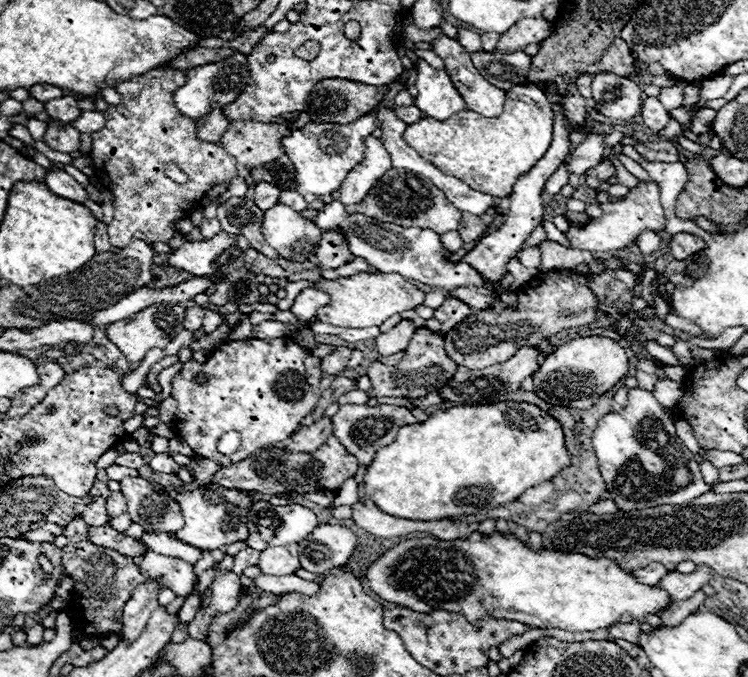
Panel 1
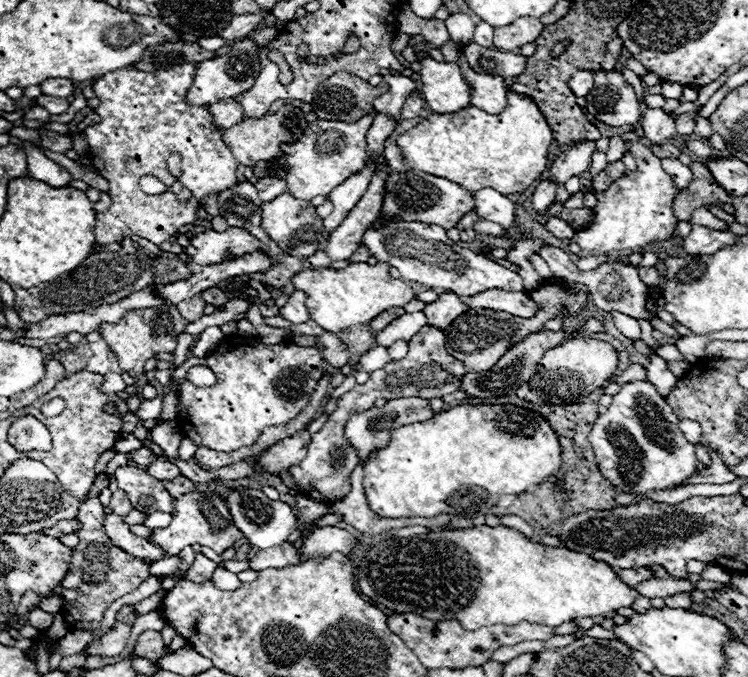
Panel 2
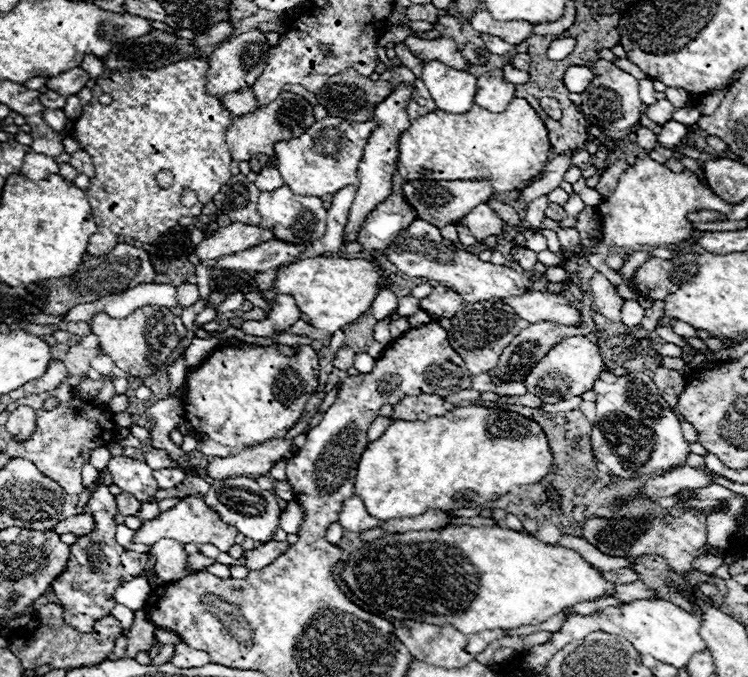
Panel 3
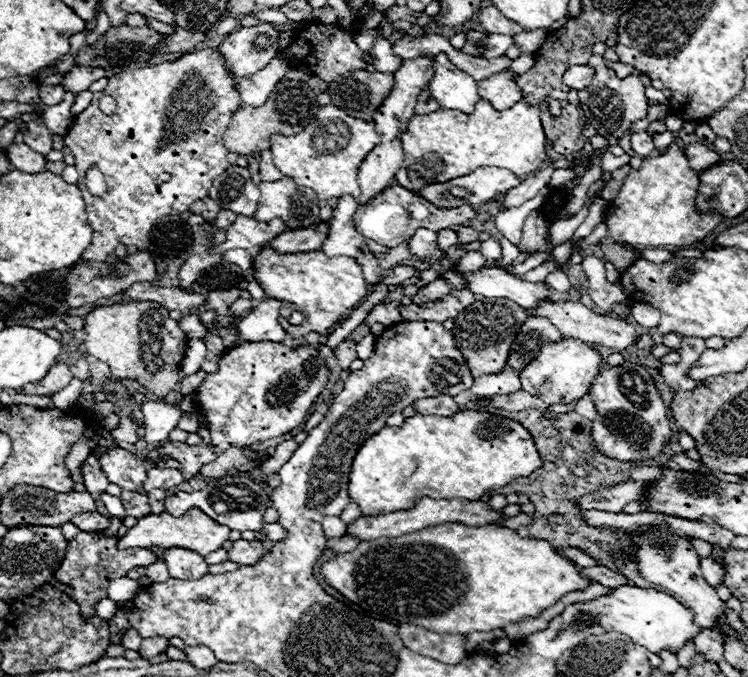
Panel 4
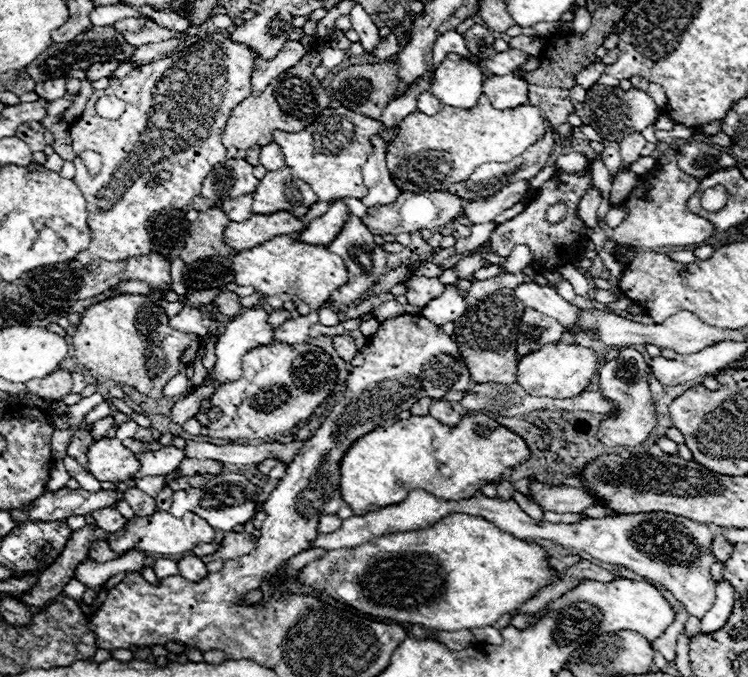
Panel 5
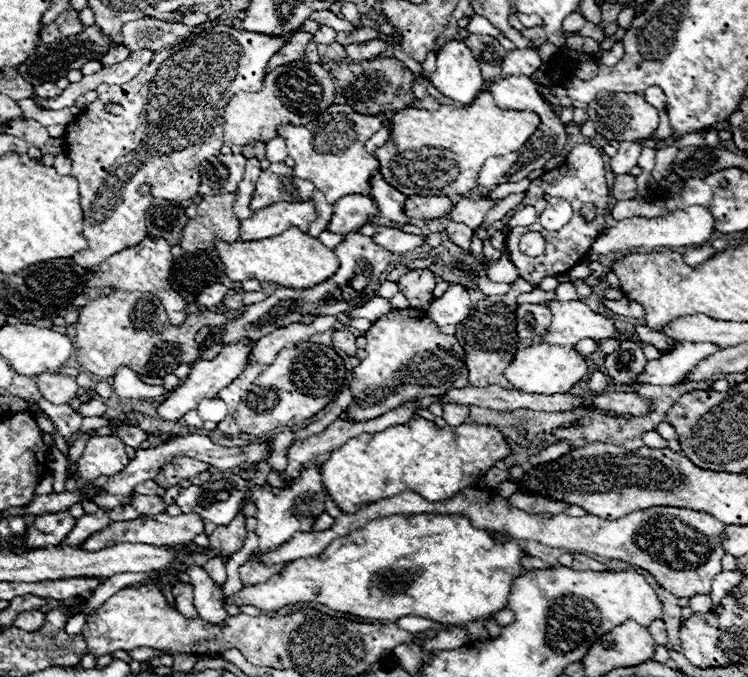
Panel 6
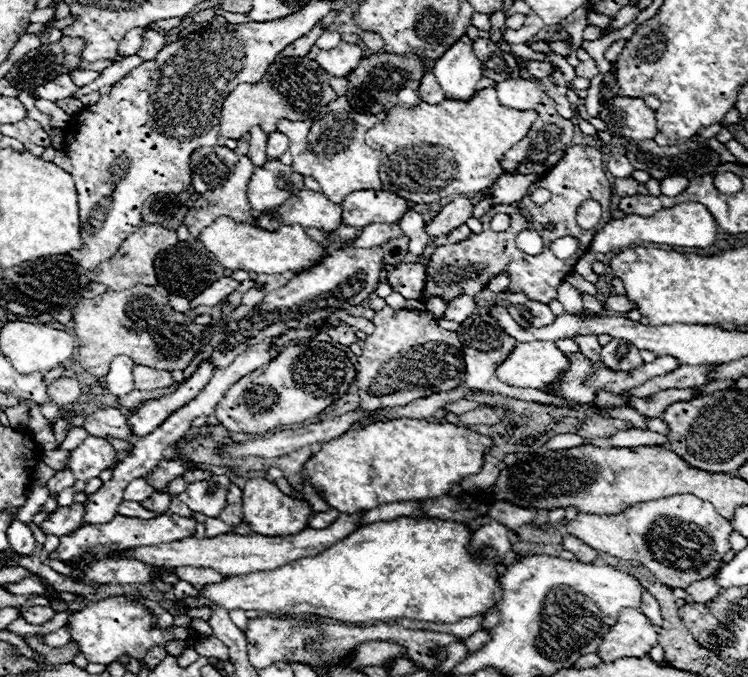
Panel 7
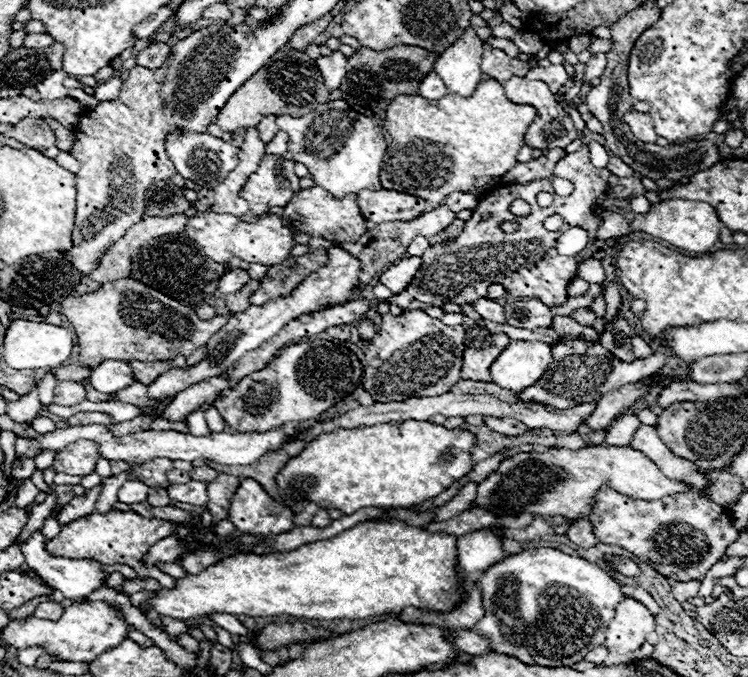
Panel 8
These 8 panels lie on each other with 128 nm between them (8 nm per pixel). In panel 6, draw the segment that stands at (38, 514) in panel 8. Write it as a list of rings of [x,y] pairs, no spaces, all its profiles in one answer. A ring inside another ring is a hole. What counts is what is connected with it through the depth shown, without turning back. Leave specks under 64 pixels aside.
[[[84,434],[84,436],[80,436],[80,438],[70,446],[70,450],[68,450],[68,468],[76,464],[76,460],[80,458],[80,454],[82,454],[82,450],[84,450],[84,444],[86,444],[86,440],[88,440],[90,436],[92,436],[92,434]]]

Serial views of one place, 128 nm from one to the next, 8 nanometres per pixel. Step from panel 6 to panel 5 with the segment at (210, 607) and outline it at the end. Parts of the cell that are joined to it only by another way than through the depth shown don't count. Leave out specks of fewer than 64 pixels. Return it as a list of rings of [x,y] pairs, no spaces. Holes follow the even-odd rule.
[[[184,556],[182,560],[178,560],[178,568],[180,568],[180,574],[192,582],[200,582],[202,578],[208,576],[206,564],[198,556]]]

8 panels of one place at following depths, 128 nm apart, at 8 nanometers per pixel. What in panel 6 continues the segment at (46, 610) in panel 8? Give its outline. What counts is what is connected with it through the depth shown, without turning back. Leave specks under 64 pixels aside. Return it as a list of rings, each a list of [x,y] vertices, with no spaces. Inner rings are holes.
[[[30,610],[28,614],[20,614],[20,618],[16,618],[16,628],[20,630],[38,630],[40,626],[44,626],[46,622],[46,614],[40,610]]]

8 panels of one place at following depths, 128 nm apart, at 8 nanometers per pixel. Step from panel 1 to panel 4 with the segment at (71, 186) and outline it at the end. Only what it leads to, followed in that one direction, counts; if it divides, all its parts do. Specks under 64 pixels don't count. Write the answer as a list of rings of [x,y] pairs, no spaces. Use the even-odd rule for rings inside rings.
[[[14,142],[6,148],[6,158],[8,162],[16,168],[16,170],[22,170],[22,172],[28,172],[28,174],[36,174],[36,172],[44,172],[46,170],[46,160],[44,156],[36,154],[30,146],[26,146],[24,142]]]

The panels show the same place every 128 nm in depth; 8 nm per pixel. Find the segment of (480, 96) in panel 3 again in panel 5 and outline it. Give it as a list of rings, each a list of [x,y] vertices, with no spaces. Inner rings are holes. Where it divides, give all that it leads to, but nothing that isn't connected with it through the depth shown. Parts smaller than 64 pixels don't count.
[[[514,72],[506,74],[506,76],[486,78],[484,86],[482,86],[482,92],[488,96],[490,104],[494,108],[500,108],[500,110],[530,104],[528,82]]]

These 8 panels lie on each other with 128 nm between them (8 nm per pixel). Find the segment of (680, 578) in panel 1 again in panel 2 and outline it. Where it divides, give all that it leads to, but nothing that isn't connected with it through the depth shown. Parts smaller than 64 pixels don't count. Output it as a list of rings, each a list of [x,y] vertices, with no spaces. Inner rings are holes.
[[[708,566],[700,576],[704,580],[714,580],[714,582],[730,582],[732,578],[724,568],[718,568],[718,566]],[[666,578],[666,580],[648,580],[648,582],[640,582],[640,586],[632,586],[638,594],[646,596],[646,598],[666,598],[678,592],[688,592],[694,590],[694,586],[686,580],[686,582],[676,582],[674,578]]]

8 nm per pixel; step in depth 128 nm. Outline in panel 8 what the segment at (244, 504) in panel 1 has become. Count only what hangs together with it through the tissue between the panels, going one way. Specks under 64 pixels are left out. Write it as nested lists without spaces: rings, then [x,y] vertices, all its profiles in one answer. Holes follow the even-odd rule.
[[[92,512],[90,516],[78,518],[66,526],[62,526],[60,534],[46,542],[46,552],[50,556],[64,556],[64,558],[96,558],[104,564],[126,564],[133,568],[139,576],[150,576],[156,578],[162,588],[172,588],[174,578],[163,573],[158,567],[147,567],[144,564],[144,556],[148,548],[152,548],[158,540],[172,534],[176,526],[172,522],[164,522],[158,518],[142,518],[134,512],[108,512],[98,514]]]

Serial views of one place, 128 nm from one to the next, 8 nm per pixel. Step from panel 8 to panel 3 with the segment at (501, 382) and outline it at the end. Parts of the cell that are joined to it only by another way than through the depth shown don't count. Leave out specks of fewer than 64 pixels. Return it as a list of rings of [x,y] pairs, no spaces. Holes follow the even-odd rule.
[[[570,336],[570,338],[564,338],[560,344],[552,346],[544,354],[544,358],[526,376],[524,384],[526,384],[526,390],[538,396],[542,402],[556,404],[560,400],[582,396],[584,392],[592,390],[592,384],[600,376],[602,366],[604,366],[604,360],[594,342],[590,342],[586,336]]]

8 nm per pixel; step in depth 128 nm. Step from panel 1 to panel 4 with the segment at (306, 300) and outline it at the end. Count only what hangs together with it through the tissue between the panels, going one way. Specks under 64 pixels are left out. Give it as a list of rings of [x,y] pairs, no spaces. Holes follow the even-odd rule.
[[[268,298],[268,300],[260,302],[260,304],[256,306],[256,310],[252,310],[248,316],[244,316],[244,318],[236,324],[238,340],[230,346],[230,350],[236,348],[236,346],[242,346],[242,344],[246,344],[246,342],[282,342],[284,336],[286,336],[286,332],[284,332],[284,328],[278,324],[280,308],[282,308],[282,302],[280,302],[280,300]]]

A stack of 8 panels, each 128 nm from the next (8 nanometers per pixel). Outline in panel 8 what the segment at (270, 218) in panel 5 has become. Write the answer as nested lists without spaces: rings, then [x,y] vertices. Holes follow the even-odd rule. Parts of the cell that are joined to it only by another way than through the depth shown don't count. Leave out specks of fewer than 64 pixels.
[[[314,186],[314,188],[306,188],[300,190],[300,194],[296,194],[296,198],[292,198],[292,202],[288,202],[288,206],[284,206],[284,214],[282,214],[282,224],[292,230],[292,234],[310,234],[314,238],[324,238],[330,242],[358,242],[358,238],[362,234],[366,234],[368,230],[368,220],[362,218],[362,212],[358,210],[356,204],[356,192],[344,196],[344,198],[334,198],[332,194],[328,194],[328,190]]]

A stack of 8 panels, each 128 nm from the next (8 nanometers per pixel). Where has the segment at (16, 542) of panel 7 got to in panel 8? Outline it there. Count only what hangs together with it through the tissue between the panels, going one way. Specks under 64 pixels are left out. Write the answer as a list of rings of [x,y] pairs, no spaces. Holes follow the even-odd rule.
[[[36,532],[28,542],[22,544],[22,554],[26,556],[26,564],[36,570],[48,584],[52,584],[56,590],[60,590],[64,594],[64,598],[68,600],[76,600],[80,596],[88,596],[90,592],[98,590],[104,586],[104,580],[110,576],[108,572],[104,572],[102,564],[96,560],[70,560],[70,558],[52,558],[50,554],[46,554],[44,548],[44,536],[42,532]]]

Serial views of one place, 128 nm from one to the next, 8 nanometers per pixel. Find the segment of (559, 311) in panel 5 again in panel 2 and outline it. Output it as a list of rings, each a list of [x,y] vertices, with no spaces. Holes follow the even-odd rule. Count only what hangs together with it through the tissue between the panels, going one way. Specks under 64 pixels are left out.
[[[398,222],[396,226],[386,226],[380,230],[374,230],[370,226],[364,232],[362,244],[368,246],[370,254],[376,256],[378,262],[388,262],[390,266],[398,268],[402,280],[412,280],[428,288],[444,288],[460,298],[470,298],[490,288],[498,288],[506,292],[524,290],[520,274],[504,268],[502,264],[496,264],[492,258],[484,254],[458,246],[446,236],[446,230],[440,228],[438,224]]]

